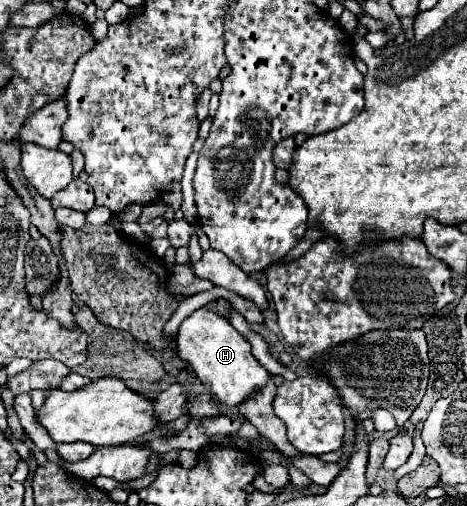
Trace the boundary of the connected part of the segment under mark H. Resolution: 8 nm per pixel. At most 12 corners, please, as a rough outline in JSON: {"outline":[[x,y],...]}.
{"outline":[[205,306],[183,320],[179,356],[235,412],[271,376]]}

